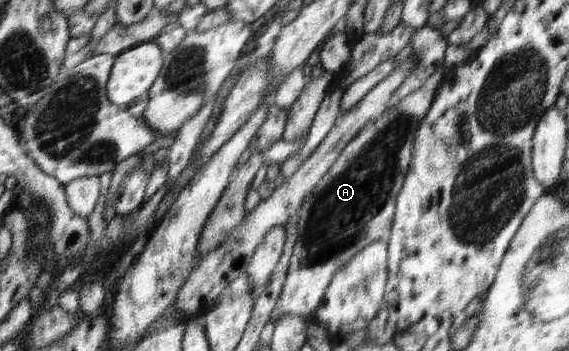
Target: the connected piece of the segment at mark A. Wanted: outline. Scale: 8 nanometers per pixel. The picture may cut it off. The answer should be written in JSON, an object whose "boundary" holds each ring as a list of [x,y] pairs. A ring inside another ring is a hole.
{"boundary":[[[439,66],[415,91],[406,95],[397,105],[387,107],[382,114],[375,116],[361,131],[358,131],[358,135],[347,143],[338,159],[331,164],[327,173],[303,200],[297,211],[298,238],[293,246],[288,274],[278,297],[278,303],[270,315],[274,325],[279,317],[287,314],[302,318],[314,314],[333,276],[356,253],[382,237],[388,241],[387,233],[393,223],[397,197],[410,168],[417,130],[442,86],[445,73],[447,70]]]}

